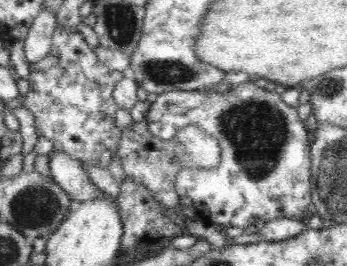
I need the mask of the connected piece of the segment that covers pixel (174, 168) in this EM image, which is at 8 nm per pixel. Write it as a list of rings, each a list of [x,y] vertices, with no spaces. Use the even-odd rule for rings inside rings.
[[[133,123],[123,130],[123,139],[119,141],[116,154],[119,155],[126,175],[135,182],[149,188],[153,198],[177,213],[180,211],[180,197],[175,189],[176,175],[179,171],[190,168],[212,168],[220,162],[220,148],[217,140],[195,125],[181,129],[173,139],[158,139],[149,131],[148,123]]]

